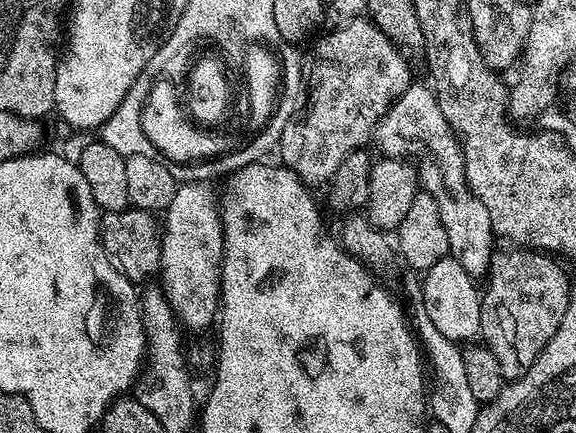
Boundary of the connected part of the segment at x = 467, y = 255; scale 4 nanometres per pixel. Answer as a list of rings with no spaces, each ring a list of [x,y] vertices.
[[[428,84],[408,86],[400,98],[392,103],[391,108],[380,117],[380,123],[374,131],[374,146],[377,146],[379,153],[384,156],[420,154],[418,182],[423,193],[438,200],[442,224],[448,237],[450,257],[458,260],[458,264],[466,268],[473,280],[483,279],[487,275],[494,253],[494,231],[490,212],[486,212],[486,204],[482,204],[482,200],[478,200],[478,196],[474,196],[474,192],[468,187],[460,141],[456,139],[446,116],[442,116],[442,108],[438,108],[435,89]]]

